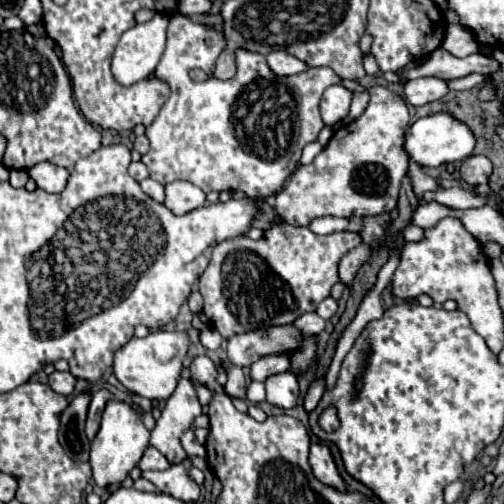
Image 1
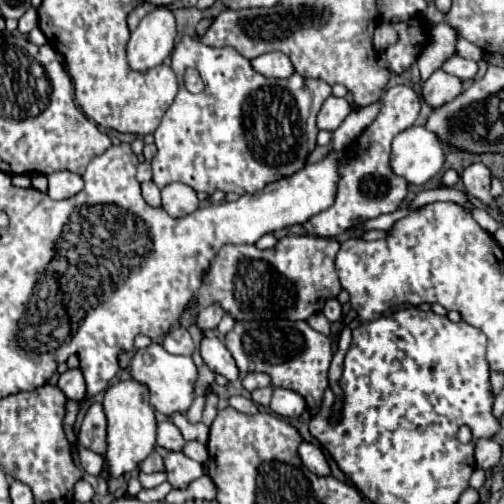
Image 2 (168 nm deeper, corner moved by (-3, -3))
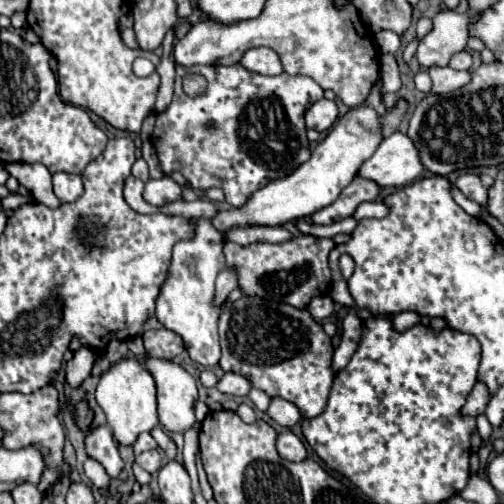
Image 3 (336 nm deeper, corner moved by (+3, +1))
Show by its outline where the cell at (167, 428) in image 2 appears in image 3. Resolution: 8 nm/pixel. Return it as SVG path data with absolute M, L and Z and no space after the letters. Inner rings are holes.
M142 433L142 435L136 439L136 443L132 445L132 449L134 449L134 455L140 455L142 451L156 449L156 447L158 447L158 443L154 441L154 437L152 437L150 433Z

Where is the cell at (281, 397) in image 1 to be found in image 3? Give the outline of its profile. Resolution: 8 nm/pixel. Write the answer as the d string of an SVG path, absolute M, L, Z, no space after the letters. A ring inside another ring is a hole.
M274 397L270 407L268 407L268 415L282 427L294 427L300 421L300 411L296 409L296 405L292 405L290 401L284 401L280 397Z

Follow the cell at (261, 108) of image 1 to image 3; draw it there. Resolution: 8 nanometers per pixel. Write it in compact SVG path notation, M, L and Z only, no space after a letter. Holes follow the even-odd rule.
M240 63L222 67L222 65L194 65L194 67L176 67L176 87L172 103L166 111L156 115L156 127L152 133L152 145L160 159L160 167L166 175L180 171L194 189L218 187L224 191L224 199L232 207L242 207L250 195L274 179L290 175L296 167L310 159L310 143L306 139L304 113L312 103L322 97L322 89L310 77L280 73L276 77L266 77L244 69ZM190 73L204 75L208 81L208 91L200 97L188 97L182 91L182 79ZM214 121L216 129L210 129L208 123Z

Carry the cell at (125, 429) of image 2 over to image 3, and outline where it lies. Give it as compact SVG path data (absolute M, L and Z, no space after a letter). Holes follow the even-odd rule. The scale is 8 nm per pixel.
M126 357L114 363L102 377L96 387L96 401L108 417L108 425L114 433L114 439L122 445L132 445L136 437L144 431L150 431L158 423L156 413L156 383L150 371L136 357Z

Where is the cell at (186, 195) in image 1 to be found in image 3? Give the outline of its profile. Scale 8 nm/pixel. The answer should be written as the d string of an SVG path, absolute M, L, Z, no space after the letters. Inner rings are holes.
M162 177L162 179L150 179L144 187L144 199L150 205L166 205L172 201L178 201L182 195L182 187L172 179L172 177Z

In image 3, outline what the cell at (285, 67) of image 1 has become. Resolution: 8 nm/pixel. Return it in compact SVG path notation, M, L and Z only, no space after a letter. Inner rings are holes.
M252 47L244 53L240 65L244 65L248 71L260 73L260 75L280 75L282 65L276 55L276 51L268 47Z

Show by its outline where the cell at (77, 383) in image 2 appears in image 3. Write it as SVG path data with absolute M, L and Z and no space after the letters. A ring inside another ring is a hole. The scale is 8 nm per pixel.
M82 347L80 351L76 351L74 357L66 363L66 381L72 387L78 387L90 375L90 369L96 357L98 357L98 351L92 347Z

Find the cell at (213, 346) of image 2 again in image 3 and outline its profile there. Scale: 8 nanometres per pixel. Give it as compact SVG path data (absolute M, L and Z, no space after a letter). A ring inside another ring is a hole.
M196 217L190 221L194 225L194 237L178 241L174 245L174 257L168 269L168 277L162 283L160 295L156 299L156 319L166 329L182 337L184 347L194 363L202 367L212 367L220 359L216 323L222 309L214 305L214 281L216 275L226 267L226 259L222 253L224 235L204 217Z

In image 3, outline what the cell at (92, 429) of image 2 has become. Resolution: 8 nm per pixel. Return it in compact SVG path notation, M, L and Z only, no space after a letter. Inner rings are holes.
M96 427L86 435L86 451L92 459L96 459L110 477L118 477L124 469L124 461L118 453L118 443L114 435L106 427Z

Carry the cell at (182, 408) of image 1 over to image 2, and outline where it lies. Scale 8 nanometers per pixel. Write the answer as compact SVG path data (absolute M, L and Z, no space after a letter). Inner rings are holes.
M168 451L164 465L168 481L174 485L174 489L186 489L194 479L204 475L202 465L186 457L182 451Z

